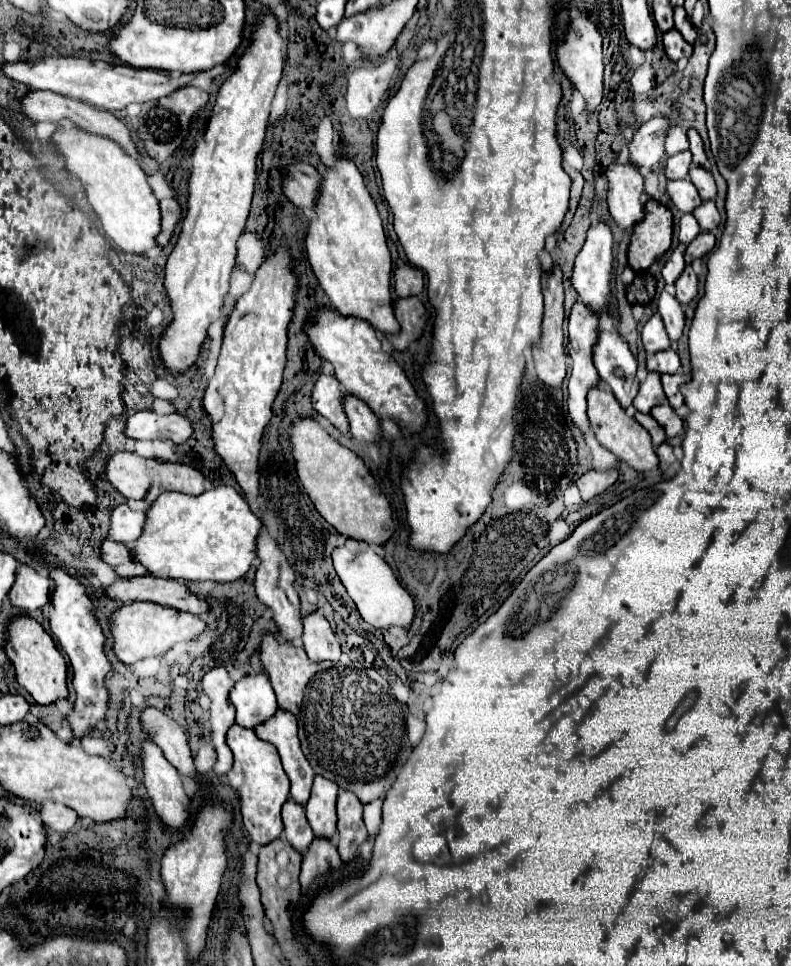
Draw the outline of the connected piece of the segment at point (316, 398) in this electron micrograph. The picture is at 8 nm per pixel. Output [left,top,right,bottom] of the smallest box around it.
[312,375,348,435]

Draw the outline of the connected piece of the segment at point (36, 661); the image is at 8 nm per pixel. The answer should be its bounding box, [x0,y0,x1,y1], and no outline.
[4,615,68,705]

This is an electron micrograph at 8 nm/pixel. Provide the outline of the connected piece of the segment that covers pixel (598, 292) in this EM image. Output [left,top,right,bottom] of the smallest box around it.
[572,219,612,311]

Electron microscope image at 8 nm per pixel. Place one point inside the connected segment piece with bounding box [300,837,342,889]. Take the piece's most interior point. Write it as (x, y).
(322, 855)

